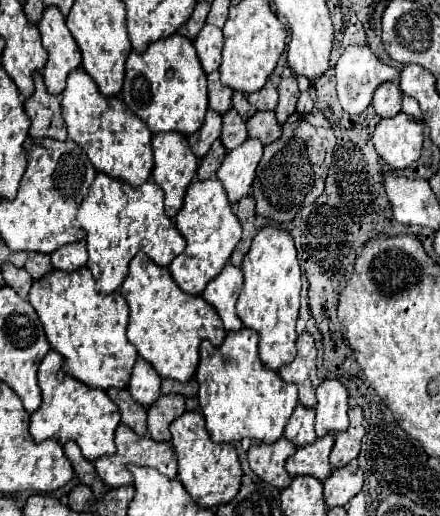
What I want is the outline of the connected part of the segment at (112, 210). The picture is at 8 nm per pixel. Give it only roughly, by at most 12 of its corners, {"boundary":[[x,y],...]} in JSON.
{"boundary":[[97,173],[79,205],[101,293],[187,245],[153,179]]}

